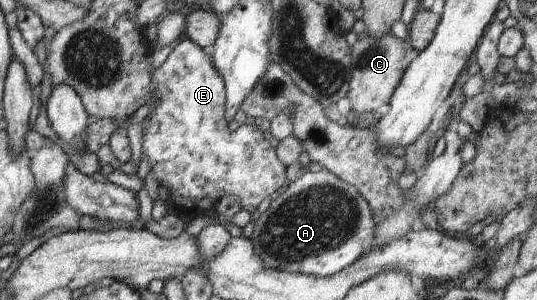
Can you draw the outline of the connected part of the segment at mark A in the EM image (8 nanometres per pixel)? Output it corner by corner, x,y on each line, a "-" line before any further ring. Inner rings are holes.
326,169
307,172
296,182
282,188
263,212
255,216
255,230
250,237
255,256
273,270
289,274
307,274
307,276
327,277
354,264
373,247
376,224
365,198
347,182
331,174

